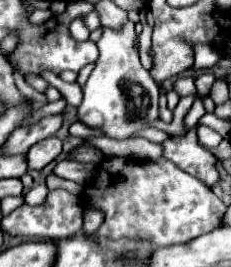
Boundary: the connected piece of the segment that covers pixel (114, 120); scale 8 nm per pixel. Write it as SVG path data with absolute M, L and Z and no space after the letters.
M128 21L120 31L104 29L98 45L100 57L90 79L82 87L84 99L78 105L78 121L90 129L100 129L110 139L132 139L138 131L152 127L160 119L158 113L158 87L152 75L142 67L138 51L134 49L134 23Z

